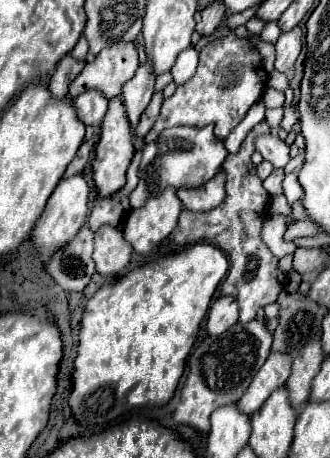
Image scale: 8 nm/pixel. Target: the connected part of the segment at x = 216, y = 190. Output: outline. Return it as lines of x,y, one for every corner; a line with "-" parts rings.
220,171
206,185
198,189
178,189
178,197
182,205
190,211
210,211
224,201
224,195
226,195
224,181
226,181
226,175

